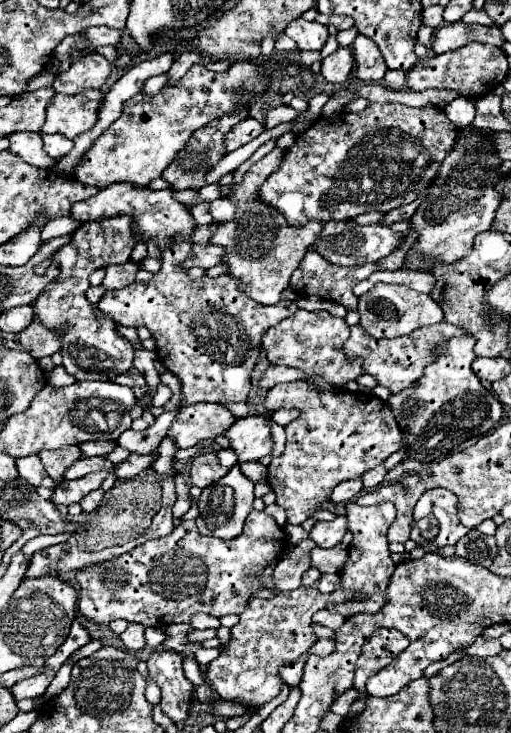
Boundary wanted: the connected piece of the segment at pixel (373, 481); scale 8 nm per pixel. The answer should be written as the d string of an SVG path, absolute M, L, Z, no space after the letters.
M378 465L378 467L376 467L376 469L372 469L370 473L364 473L364 475L362 475L362 485L364 485L364 491L370 491L370 489L378 487L378 485L380 485L380 481L384 479L384 475L386 475L384 465Z

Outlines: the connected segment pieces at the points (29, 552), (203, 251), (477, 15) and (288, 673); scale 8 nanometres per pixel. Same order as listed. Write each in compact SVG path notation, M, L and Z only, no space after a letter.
M60 533L56 535L39 535L26 542L22 548L22 551L26 559L30 561L36 550L44 549L52 545L65 542L72 535L73 535L72 533Z
M194 243L192 255L194 255L194 257L188 257L188 259L182 263L182 267L186 267L186 269L190 269L190 267L208 269L208 267L218 265L220 257L224 255L224 247L216 247L216 245L198 245L198 243Z
M475 9L468 11L462 21L466 24L480 24L483 26L493 26L494 24L484 10L477 11Z
M302 653L302 657L298 657L294 663L280 667L280 677L282 677L282 681L286 685L296 687L300 683L300 679L302 679L302 667L304 667L308 657L310 657L310 653Z

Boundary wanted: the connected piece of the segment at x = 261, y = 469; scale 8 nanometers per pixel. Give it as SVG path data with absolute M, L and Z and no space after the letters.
M256 461L240 463L240 471L242 471L244 475L248 475L252 483L258 483L258 481L262 481L262 479L266 477L266 467L260 465L260 463L256 463Z

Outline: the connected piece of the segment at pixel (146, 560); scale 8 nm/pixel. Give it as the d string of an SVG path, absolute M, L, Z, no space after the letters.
M252 511L250 517L246 519L244 533L230 541L218 541L216 537L198 537L196 523L182 521L166 537L146 541L134 547L130 553L78 571L76 573L76 581L80 585L78 607L86 619L102 625L108 625L116 619L124 619L130 623L140 623L144 627L166 627L172 623L188 623L190 617L198 611L214 617L224 617L230 613L240 615L248 599L254 595L254 591L262 589L264 585L274 589L272 569L276 565L276 559L286 549L288 549L286 533L264 511Z

